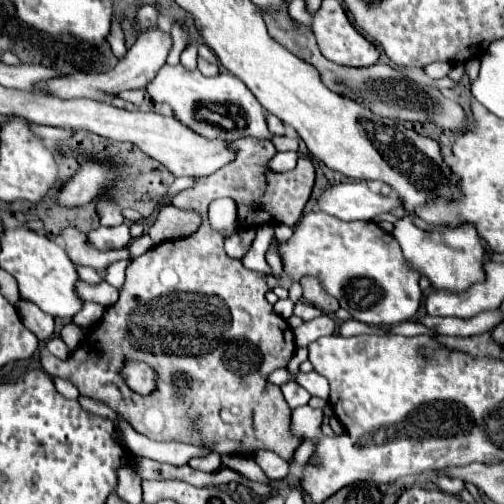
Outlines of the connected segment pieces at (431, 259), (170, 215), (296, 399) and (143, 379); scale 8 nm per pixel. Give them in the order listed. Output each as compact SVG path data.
M403 217L395 223L393 235L399 241L407 261L411 261L411 265L415 265L415 269L419 269L421 275L425 275L431 281L433 289L461 293L471 285L485 281L485 249L473 225L463 225L459 229L435 229L423 233L411 223L411 217Z
M167 205L159 211L157 221L149 227L149 235L155 243L163 243L169 239L181 239L197 231L201 219L199 213L191 213L189 209L179 209L175 205Z
M293 381L282 385L281 391L285 401L287 401L287 405L289 405L291 409L301 407L301 405L307 405L309 399L311 399L311 395L309 395L303 387Z
M129 363L123 369L123 377L127 381L127 385L137 391L137 393L151 393L155 389L155 373L151 371L149 365L143 363Z

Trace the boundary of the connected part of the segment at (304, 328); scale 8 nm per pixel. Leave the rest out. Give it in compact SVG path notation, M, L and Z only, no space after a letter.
M321 315L321 317L313 319L313 321L303 323L293 333L295 333L295 343L299 347L307 347L311 341L317 341L319 337L333 335L335 333L335 323L327 315Z

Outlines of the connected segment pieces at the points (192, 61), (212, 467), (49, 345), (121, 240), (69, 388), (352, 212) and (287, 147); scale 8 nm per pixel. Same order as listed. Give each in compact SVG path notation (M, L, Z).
M189 43L181 53L181 65L187 69L197 69L197 43Z
M211 453L211 455L205 455L205 457L192 458L188 465L193 469L205 471L205 473L215 473L215 471L219 471L223 467L221 455L217 455L217 453Z
M55 335L51 339L46 342L46 348L49 350L50 353L55 355L60 359L67 359L69 355L71 355L71 350L65 345L62 339Z
M127 223L117 225L117 227L99 227L99 229L87 233L87 243L99 251L127 247L129 241L131 241L131 237L129 237Z
M55 378L53 381L57 391L65 398L77 399L79 397L78 389L71 382L66 382L67 380L61 378Z
M365 181L335 185L327 189L317 201L319 211L331 213L343 221L373 221L377 215L389 213L397 207L403 207L397 195L385 197L381 193L373 193Z
M273 137L273 145L277 147L277 151L297 151L297 139L291 137Z

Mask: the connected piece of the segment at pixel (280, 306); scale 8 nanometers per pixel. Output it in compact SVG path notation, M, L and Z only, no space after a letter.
M289 298L279 299L274 304L274 311L284 319L288 319L293 315L295 303L293 303Z

